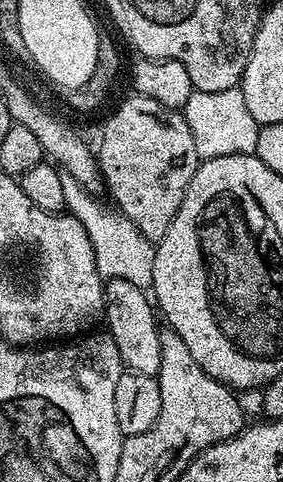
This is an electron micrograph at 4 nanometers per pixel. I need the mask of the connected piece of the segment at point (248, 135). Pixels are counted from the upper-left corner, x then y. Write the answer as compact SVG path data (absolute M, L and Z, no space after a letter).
M239 87L222 89L222 93L193 90L190 101L186 101L182 108L182 114L186 125L190 125L190 137L194 137L201 160L251 155L255 152L262 125L254 121L246 105L246 97Z

